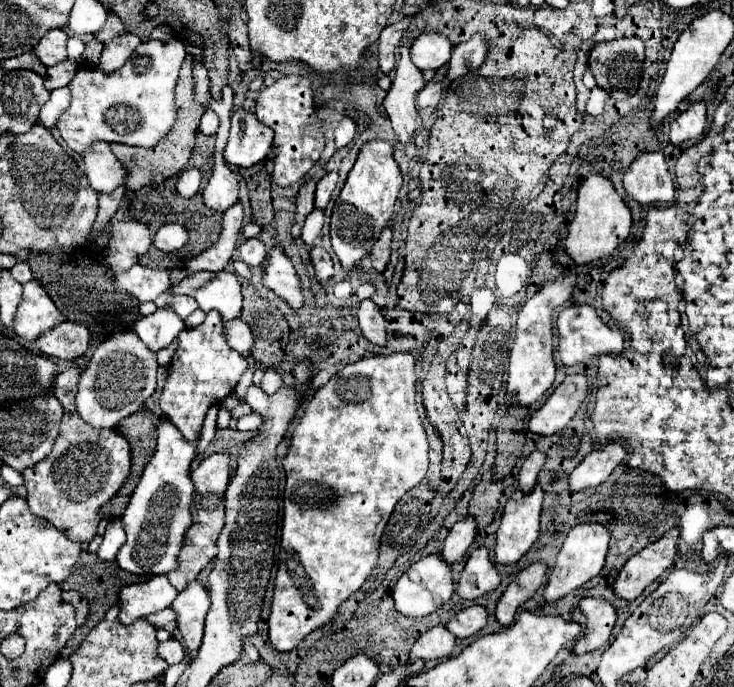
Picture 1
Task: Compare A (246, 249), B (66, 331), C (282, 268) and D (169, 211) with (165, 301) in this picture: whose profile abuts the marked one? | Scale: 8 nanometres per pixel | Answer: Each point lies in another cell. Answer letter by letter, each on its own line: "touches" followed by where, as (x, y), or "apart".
A: apart
B: apart
C: apart
D: apart

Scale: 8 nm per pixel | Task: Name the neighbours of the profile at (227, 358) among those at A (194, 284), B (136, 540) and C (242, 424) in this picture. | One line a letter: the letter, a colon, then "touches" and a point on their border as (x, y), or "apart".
A: touches (216, 311)
B: touches (179, 431)
C: apart

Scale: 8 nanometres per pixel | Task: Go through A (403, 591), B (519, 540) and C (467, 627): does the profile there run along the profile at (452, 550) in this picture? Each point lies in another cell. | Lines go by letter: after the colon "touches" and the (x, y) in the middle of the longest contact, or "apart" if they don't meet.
A: touches (444, 559)
B: apart
C: apart

